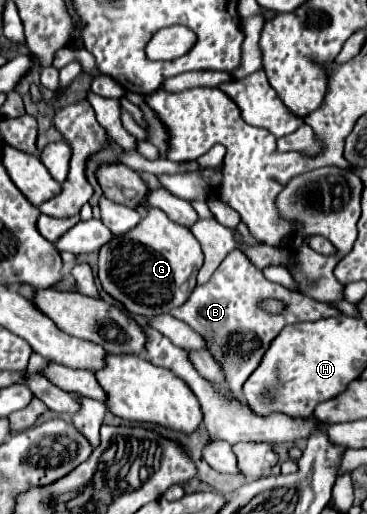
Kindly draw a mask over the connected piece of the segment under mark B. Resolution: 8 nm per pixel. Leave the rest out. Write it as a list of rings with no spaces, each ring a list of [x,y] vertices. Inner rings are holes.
[[[231,251],[231,255],[223,259],[213,277],[205,285],[197,285],[187,303],[171,311],[171,315],[185,321],[207,339],[209,353],[219,361],[223,373],[227,375],[227,391],[231,395],[239,395],[243,383],[255,371],[269,343],[281,333],[283,327],[301,321],[319,321],[325,317],[335,317],[341,315],[341,311],[331,303],[315,301],[311,297],[289,291],[283,285],[265,279],[265,275],[249,261],[249,257],[243,251]],[[267,297],[285,301],[285,313],[273,315],[259,309],[257,303]]]

